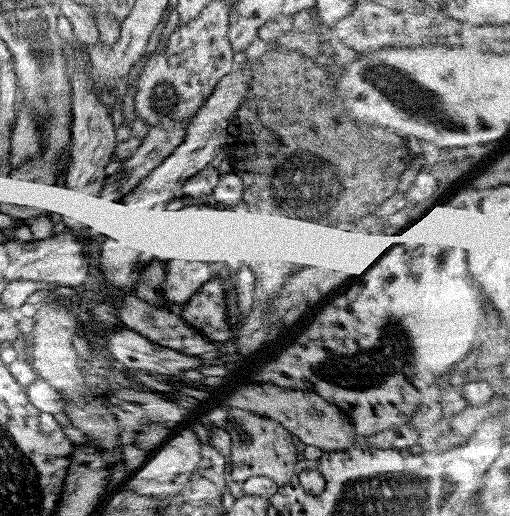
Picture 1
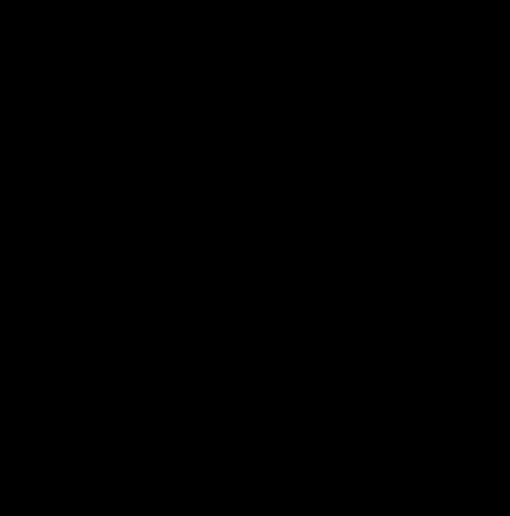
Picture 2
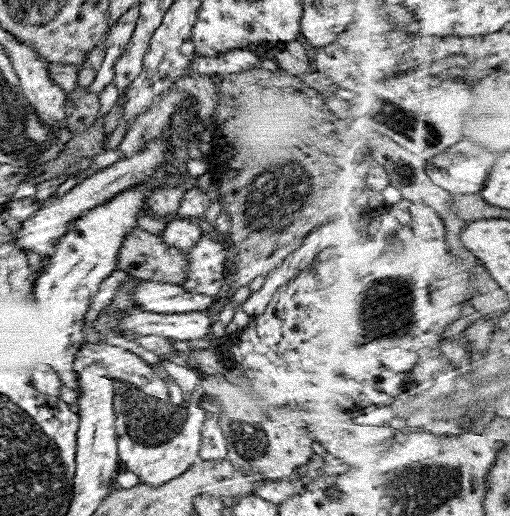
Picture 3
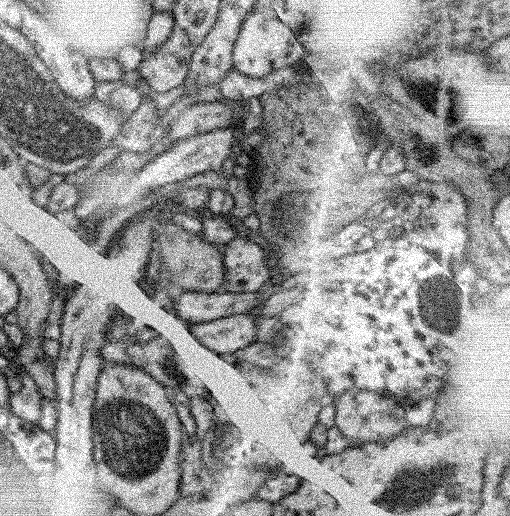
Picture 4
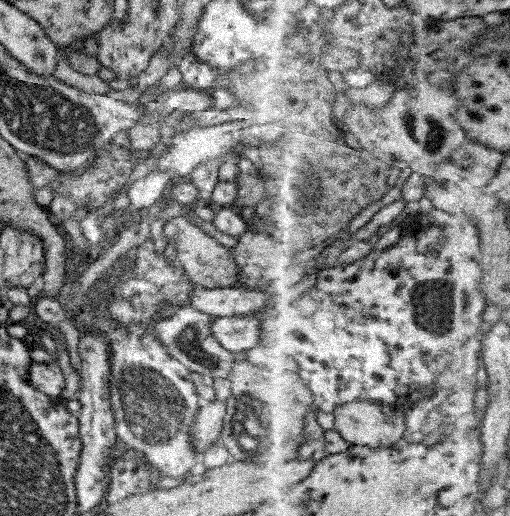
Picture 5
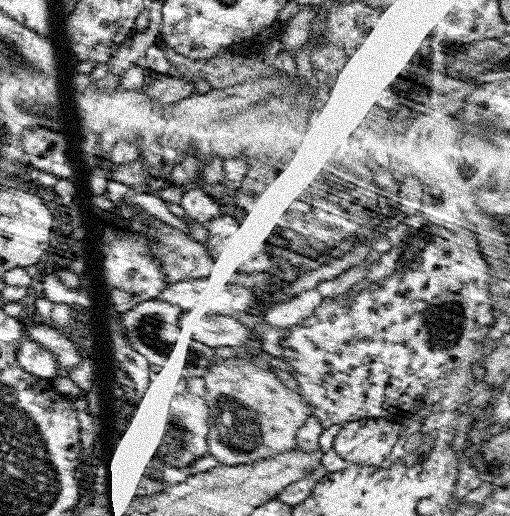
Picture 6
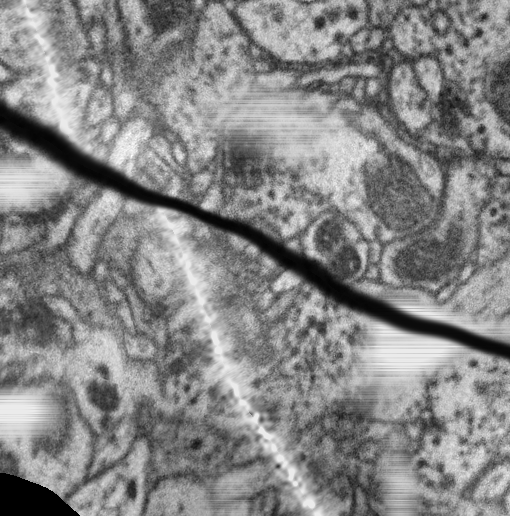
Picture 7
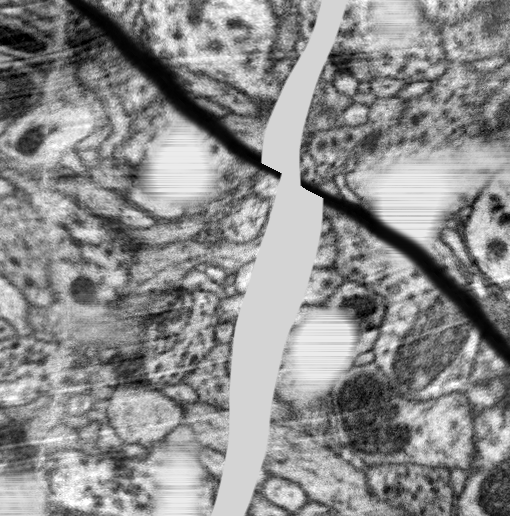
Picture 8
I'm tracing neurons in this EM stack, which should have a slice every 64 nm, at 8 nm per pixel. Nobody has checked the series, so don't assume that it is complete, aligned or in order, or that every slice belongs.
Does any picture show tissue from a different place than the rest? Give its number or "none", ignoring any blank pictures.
none

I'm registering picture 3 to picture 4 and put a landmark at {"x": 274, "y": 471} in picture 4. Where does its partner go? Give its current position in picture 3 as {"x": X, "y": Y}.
{"x": 283, "y": 472}

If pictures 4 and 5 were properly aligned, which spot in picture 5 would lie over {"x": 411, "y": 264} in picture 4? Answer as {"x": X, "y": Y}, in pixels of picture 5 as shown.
{"x": 404, "y": 269}

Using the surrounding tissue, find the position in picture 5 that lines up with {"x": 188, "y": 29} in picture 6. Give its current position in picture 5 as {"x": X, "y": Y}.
{"x": 220, "y": 41}

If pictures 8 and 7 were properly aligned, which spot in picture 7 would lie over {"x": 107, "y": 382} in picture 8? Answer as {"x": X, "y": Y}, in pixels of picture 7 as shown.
{"x": 358, "y": 417}

